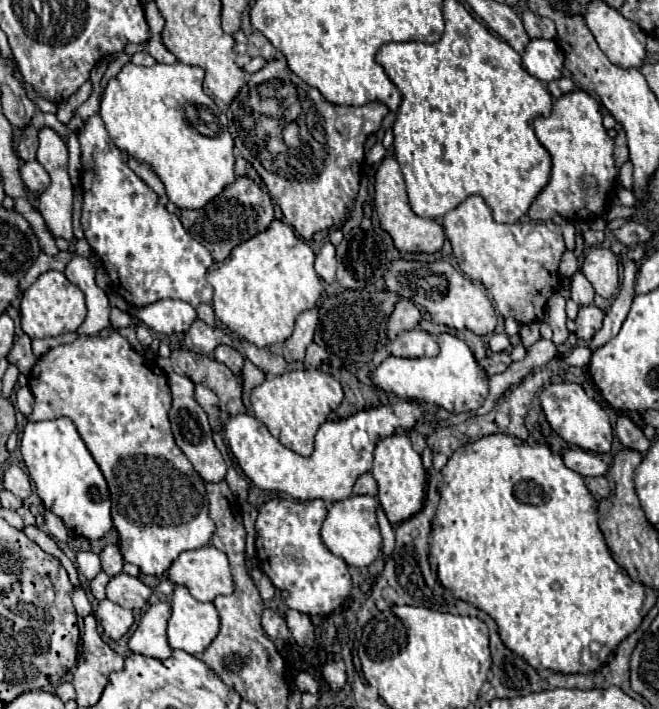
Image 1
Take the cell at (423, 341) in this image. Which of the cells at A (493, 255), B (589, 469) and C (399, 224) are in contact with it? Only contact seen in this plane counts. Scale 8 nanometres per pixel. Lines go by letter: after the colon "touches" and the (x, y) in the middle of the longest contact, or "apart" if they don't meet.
A: apart
B: apart
C: apart

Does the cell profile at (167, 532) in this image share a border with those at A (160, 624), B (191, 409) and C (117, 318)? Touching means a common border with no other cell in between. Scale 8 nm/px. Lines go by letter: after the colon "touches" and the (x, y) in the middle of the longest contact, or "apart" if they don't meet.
A: apart
B: touches (174, 436)
C: touches (109, 316)

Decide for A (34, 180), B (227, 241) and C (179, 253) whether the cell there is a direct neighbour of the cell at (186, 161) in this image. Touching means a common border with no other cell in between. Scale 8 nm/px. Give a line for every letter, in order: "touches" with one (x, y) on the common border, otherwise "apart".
A: apart
B: touches (211, 199)
C: touches (110, 137)

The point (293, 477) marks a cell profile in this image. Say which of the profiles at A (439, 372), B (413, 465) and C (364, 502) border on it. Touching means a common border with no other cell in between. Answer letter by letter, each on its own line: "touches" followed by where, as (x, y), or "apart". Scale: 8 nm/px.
A: touches (412, 400)
B: touches (382, 438)
C: touches (342, 499)

